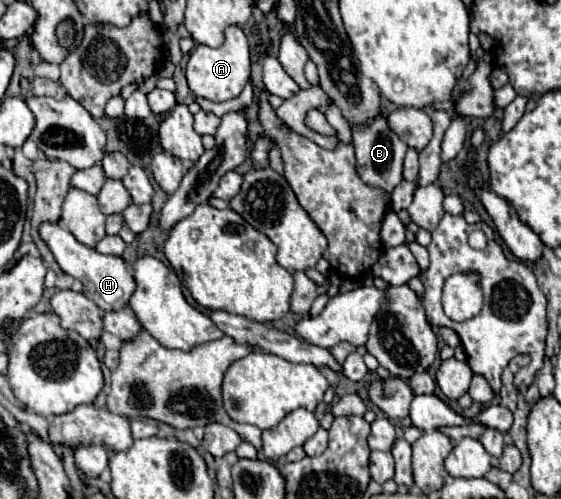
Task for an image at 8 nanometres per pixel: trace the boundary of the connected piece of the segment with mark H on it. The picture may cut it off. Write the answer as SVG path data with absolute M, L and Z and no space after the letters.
M44 223L40 227L40 237L46 241L50 251L54 253L54 259L58 261L60 269L64 273L72 275L74 279L78 279L84 285L82 293L88 299L92 299L102 311L120 311L120 309L128 307L128 299L130 299L132 291L136 289L136 283L134 283L134 277L128 273L122 257L102 255L96 249L84 247L66 227L62 227L58 223L56 225Z

